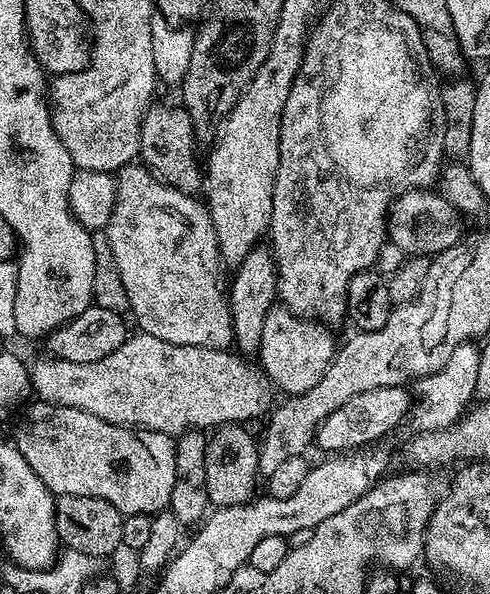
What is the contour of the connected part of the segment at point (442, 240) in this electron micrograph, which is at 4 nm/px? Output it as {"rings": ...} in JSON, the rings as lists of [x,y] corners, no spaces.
{"rings":[[[411,188],[400,192],[392,199],[387,209],[386,239],[401,246],[408,257],[425,256],[434,258],[440,252],[449,250],[464,239],[460,213],[454,205],[435,190]]]}

